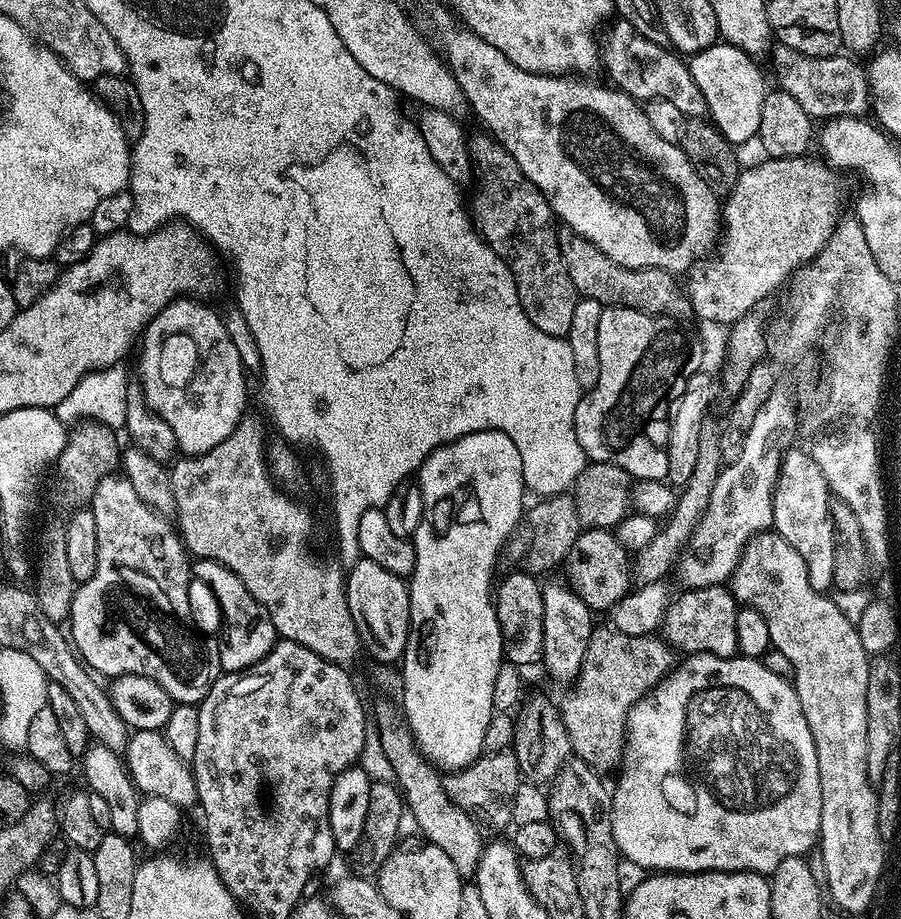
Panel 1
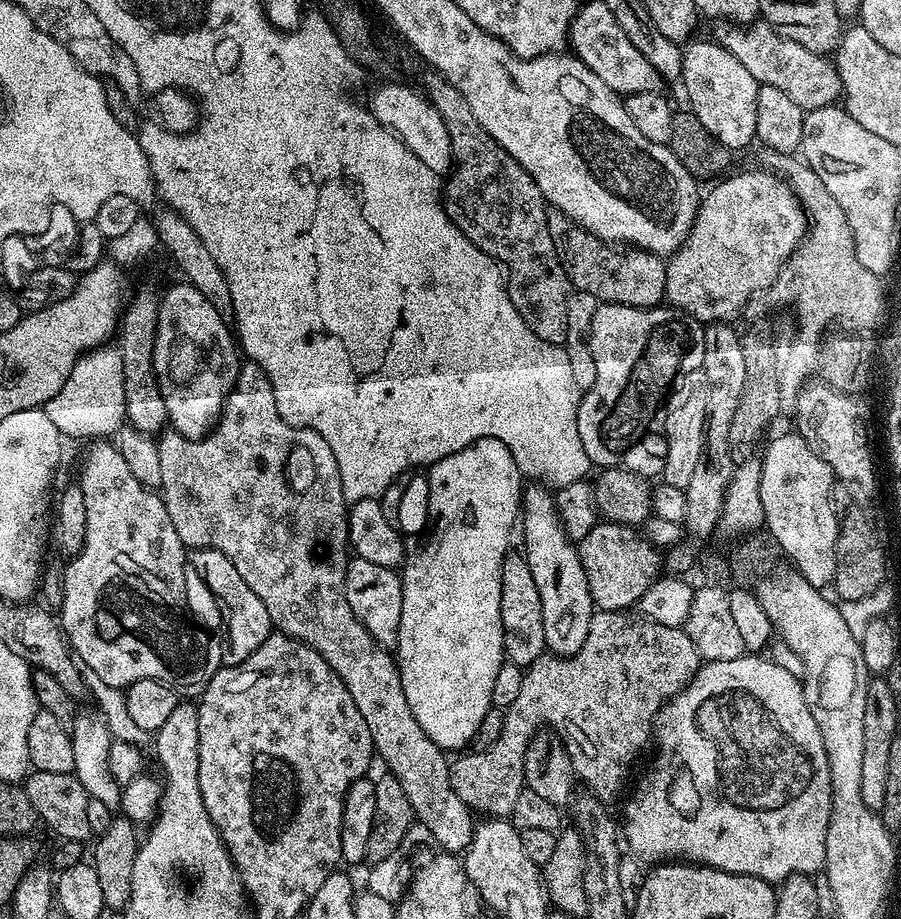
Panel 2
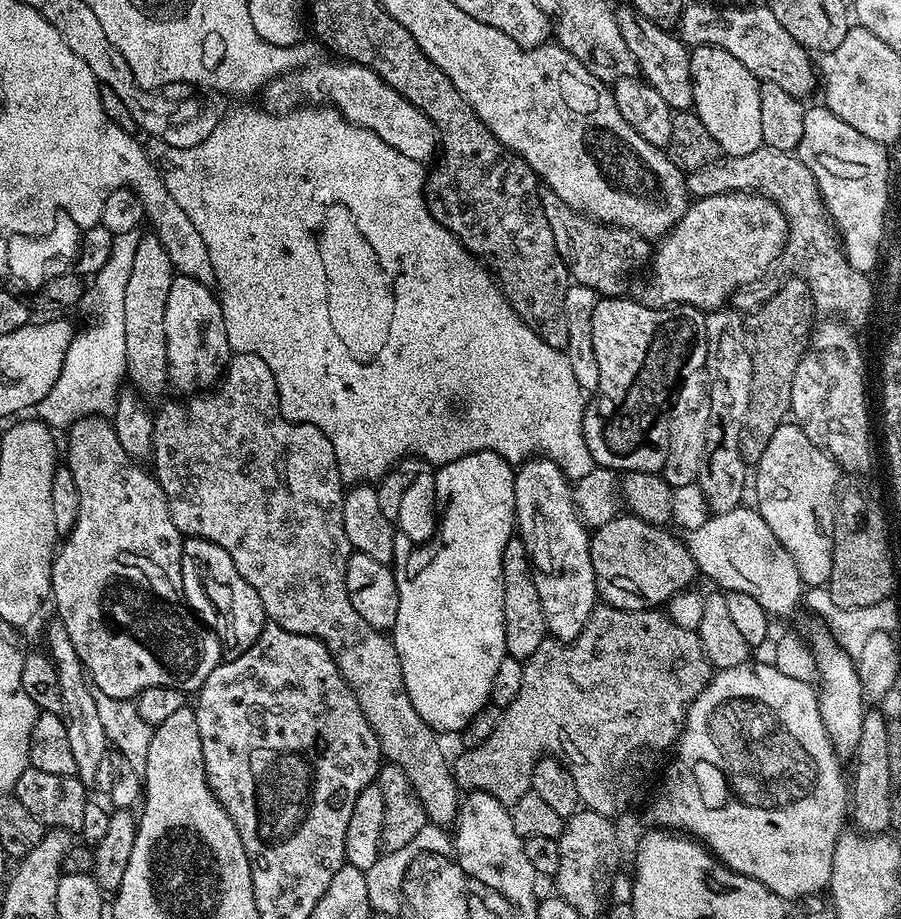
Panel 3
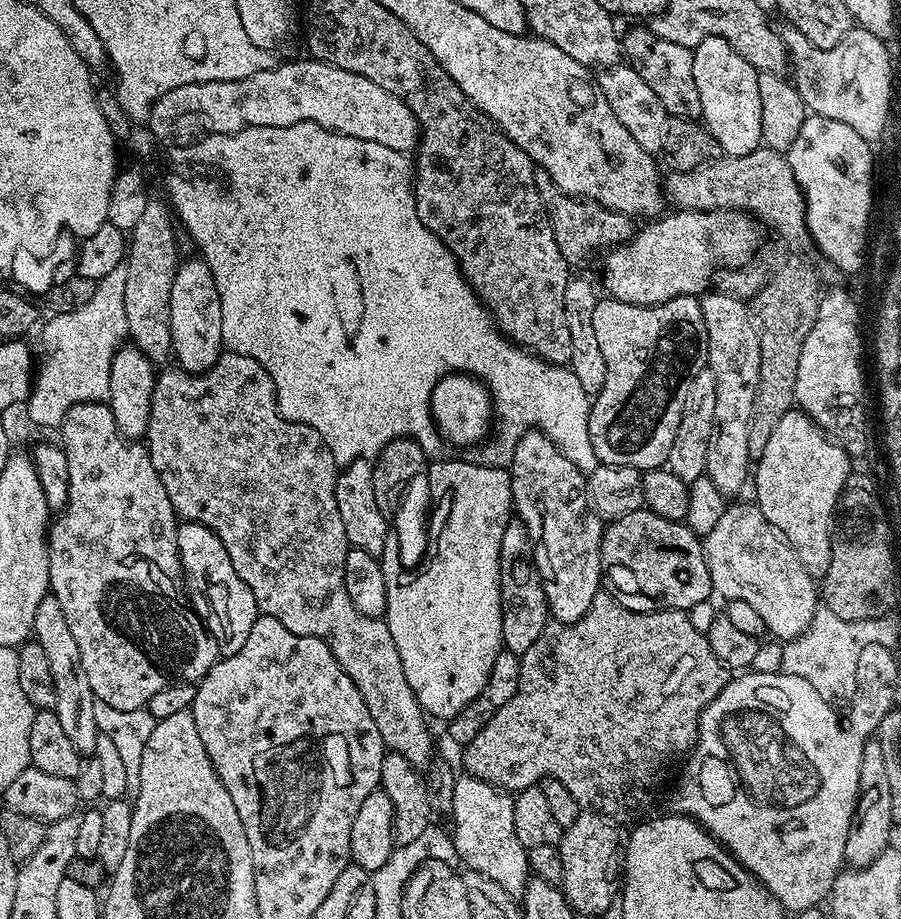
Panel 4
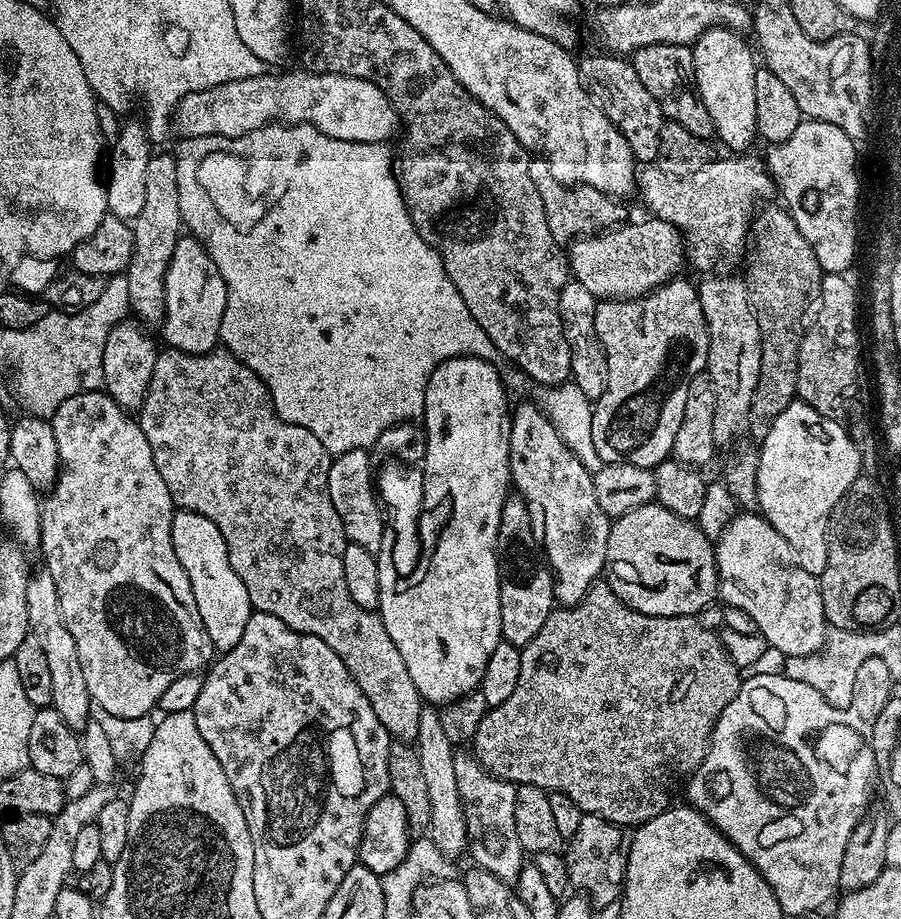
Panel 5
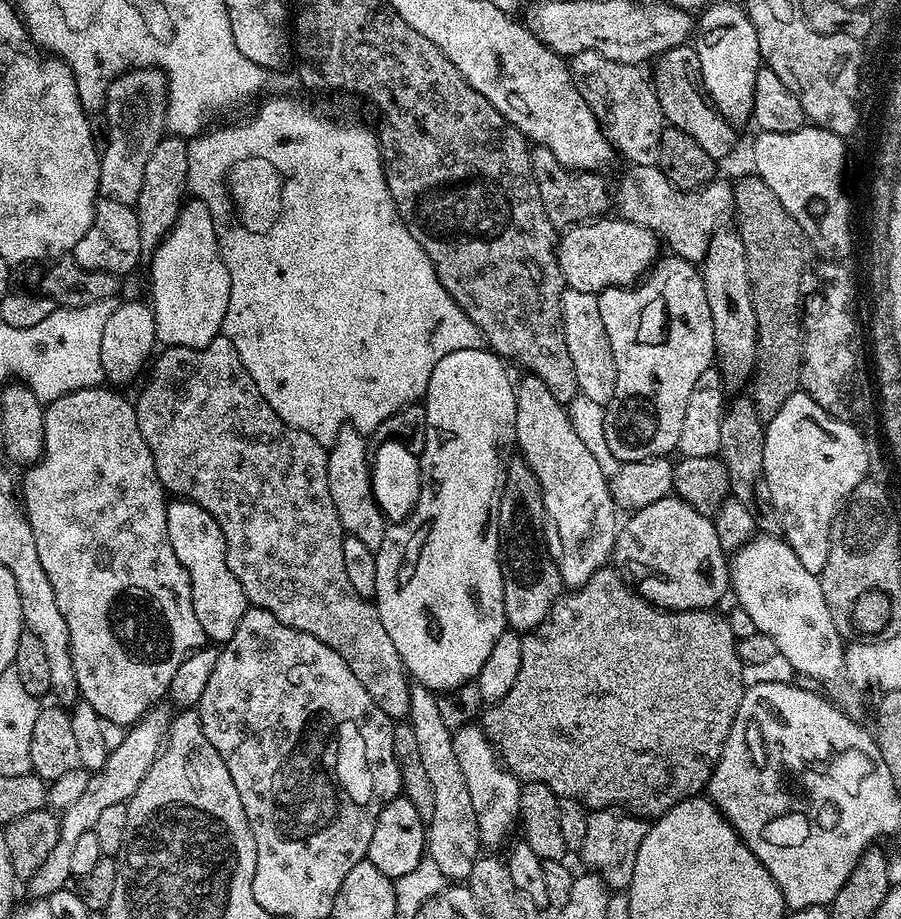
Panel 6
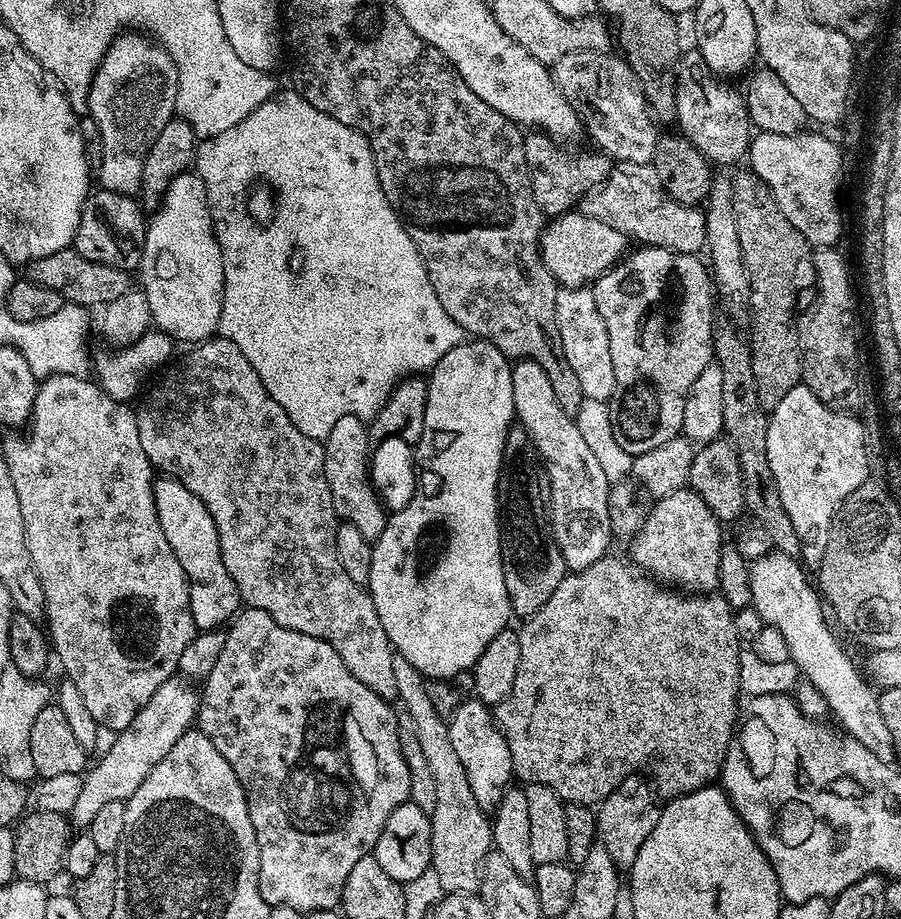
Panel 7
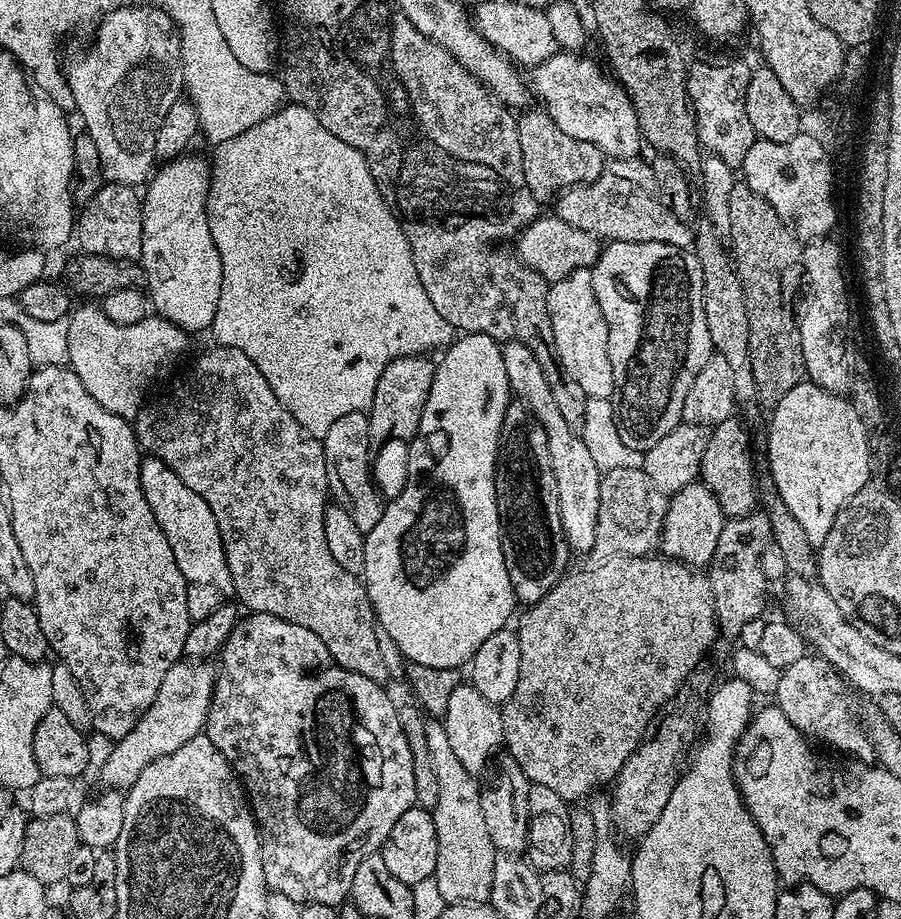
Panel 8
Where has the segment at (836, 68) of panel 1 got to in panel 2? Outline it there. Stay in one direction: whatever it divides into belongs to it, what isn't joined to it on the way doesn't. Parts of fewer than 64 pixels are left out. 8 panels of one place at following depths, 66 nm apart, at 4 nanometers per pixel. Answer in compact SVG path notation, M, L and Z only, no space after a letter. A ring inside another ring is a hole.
M720 22L715 26L717 28L710 32L711 39L730 50L730 54L734 54L734 58L738 58L738 62L742 62L750 74L754 74L760 85L775 86L782 90L782 94L798 102L805 112L836 104L841 99L840 76L833 61L825 53L806 50L806 46L790 42L790 38L782 35L777 28L763 22L746 25Z

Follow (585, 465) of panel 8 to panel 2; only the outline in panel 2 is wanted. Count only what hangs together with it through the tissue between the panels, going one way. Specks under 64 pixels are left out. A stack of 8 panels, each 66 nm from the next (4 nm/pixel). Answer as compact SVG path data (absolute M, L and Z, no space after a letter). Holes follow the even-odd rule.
M532 482L529 485L522 492L522 520L528 523L524 528L522 555L528 559L530 574L534 574L534 583L538 585L538 598L542 598L546 649L554 656L573 656L582 650L582 642L586 642L590 634L594 611L586 570L582 570L577 545L566 534L560 521L555 495L543 483Z

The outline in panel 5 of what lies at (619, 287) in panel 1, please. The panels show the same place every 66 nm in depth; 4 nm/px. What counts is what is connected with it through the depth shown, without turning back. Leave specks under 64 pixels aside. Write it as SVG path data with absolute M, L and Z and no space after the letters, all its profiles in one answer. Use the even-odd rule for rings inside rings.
M533 158L530 162L530 179L538 186L538 198L542 198L542 210L546 210L546 226L550 226L550 234L554 234L554 242L562 246L571 245L573 240L581 236L595 236L607 232L629 219L628 212L621 201L608 196L602 190L594 190L594 186L585 184L563 184L554 178L550 166L542 158Z

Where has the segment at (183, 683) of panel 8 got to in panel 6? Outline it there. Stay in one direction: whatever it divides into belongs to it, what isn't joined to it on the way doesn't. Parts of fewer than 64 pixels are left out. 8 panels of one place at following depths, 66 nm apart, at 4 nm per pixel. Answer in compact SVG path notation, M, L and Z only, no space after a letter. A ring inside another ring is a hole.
M164 706L151 708L141 720L136 721L125 731L122 742L119 743L117 749L109 751L102 768L89 775L86 791L69 808L63 809L59 813L58 842L54 846L54 850L50 850L46 862L42 862L42 866L38 866L38 870L26 884L26 888L33 892L31 894L33 897L47 898L73 879L70 870L70 853L73 851L77 839L80 835L91 832L94 822L98 822L98 818L108 807L118 806L132 799L142 778L146 778L150 766L154 766L156 757L160 755L160 750L164 747L169 723L170 712L167 712Z

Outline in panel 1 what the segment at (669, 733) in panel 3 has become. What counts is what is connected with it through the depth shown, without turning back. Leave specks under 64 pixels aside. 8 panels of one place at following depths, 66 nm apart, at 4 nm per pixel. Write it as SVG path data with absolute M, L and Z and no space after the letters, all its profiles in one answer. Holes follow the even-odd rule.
M613 626L593 627L588 640L586 658L582 658L580 674L571 681L564 701L559 701L560 716L572 737L574 752L601 774L608 774L621 763L624 755L624 738L628 730L628 715L639 700L643 700L674 667L673 649L659 635L635 636L619 632ZM507 750L481 754L470 766L447 773L443 782L450 802L454 802L454 806L461 808L470 819L485 829L504 828L512 824L514 794L518 794L518 786L522 782L515 752Z

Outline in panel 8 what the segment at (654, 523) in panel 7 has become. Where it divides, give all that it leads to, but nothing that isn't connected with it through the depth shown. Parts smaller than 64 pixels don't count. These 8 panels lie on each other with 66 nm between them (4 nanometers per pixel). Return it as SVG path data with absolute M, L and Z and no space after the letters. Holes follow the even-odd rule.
M702 482L682 486L680 492L671 493L660 535L660 548L665 557L681 560L693 566L708 566L717 549L718 536L726 521L724 511L718 506L718 498Z

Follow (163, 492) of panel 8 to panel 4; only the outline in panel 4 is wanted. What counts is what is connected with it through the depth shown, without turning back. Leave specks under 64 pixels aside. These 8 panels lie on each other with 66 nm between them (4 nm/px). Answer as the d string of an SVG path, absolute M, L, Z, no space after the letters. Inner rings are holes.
M181 523L176 530L176 541L180 551L180 566L185 577L190 581L190 600L193 605L204 604L205 613L213 612L211 631L216 637L216 647L221 657L238 654L250 638L250 626L254 626L258 609L254 602L254 594L250 594L250 586L238 578L238 570L234 570L234 562L230 562L230 554L226 554L226 546L210 530L201 524Z

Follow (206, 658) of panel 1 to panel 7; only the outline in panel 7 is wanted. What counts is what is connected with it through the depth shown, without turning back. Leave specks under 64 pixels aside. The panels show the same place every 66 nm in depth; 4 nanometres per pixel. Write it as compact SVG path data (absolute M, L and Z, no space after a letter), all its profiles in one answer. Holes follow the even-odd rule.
M49 376L39 381L32 407L32 419L26 431L23 434L8 434L4 440L2 458L10 472L10 482L14 482L14 491L18 494L18 506L22 508L30 562L38 574L38 582L42 582L42 594L46 594L46 635L54 649L55 659L56 656L60 659L65 672L63 675L78 686L94 722L118 733L130 726L130 722L134 722L134 714L138 714L138 710L142 710L142 706L146 706L146 702L154 698L154 690L158 690L162 682L173 679L180 666L182 650L186 650L198 631L190 614L188 579L178 558L174 558L174 550L170 550L170 542L166 542L166 534L162 534L162 526L158 522L158 510L152 489L154 469L146 458L146 450L142 450L142 441L138 439L136 413L127 403L108 396L95 379L84 376Z

